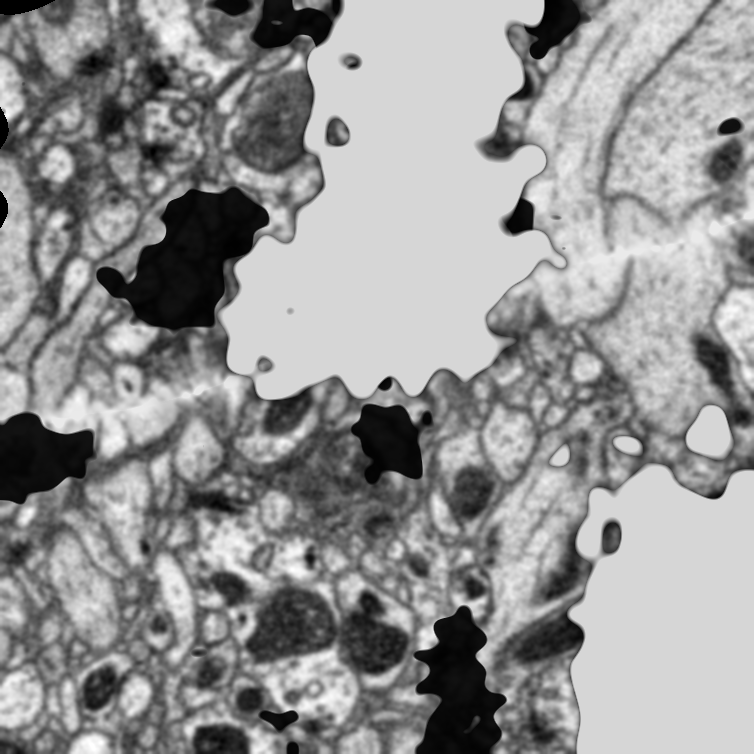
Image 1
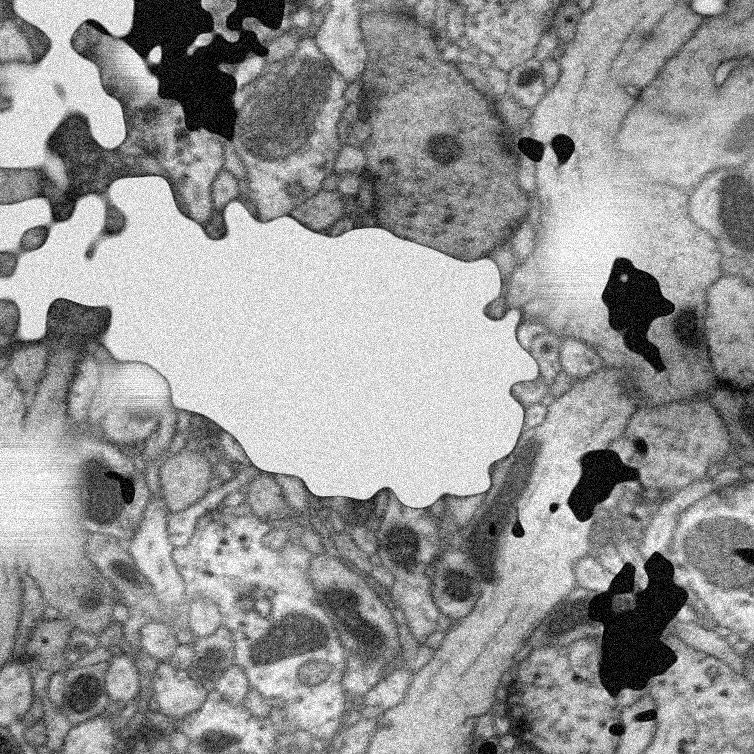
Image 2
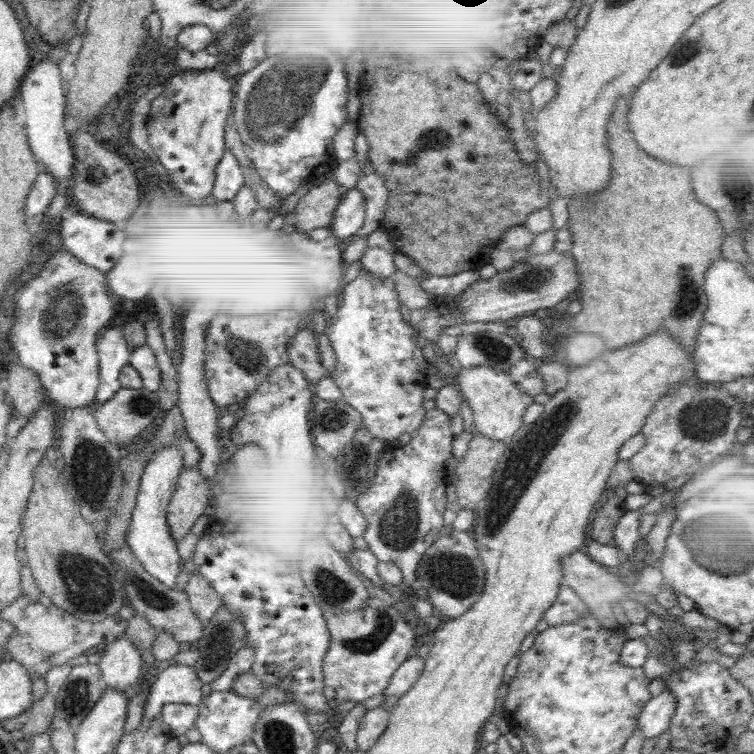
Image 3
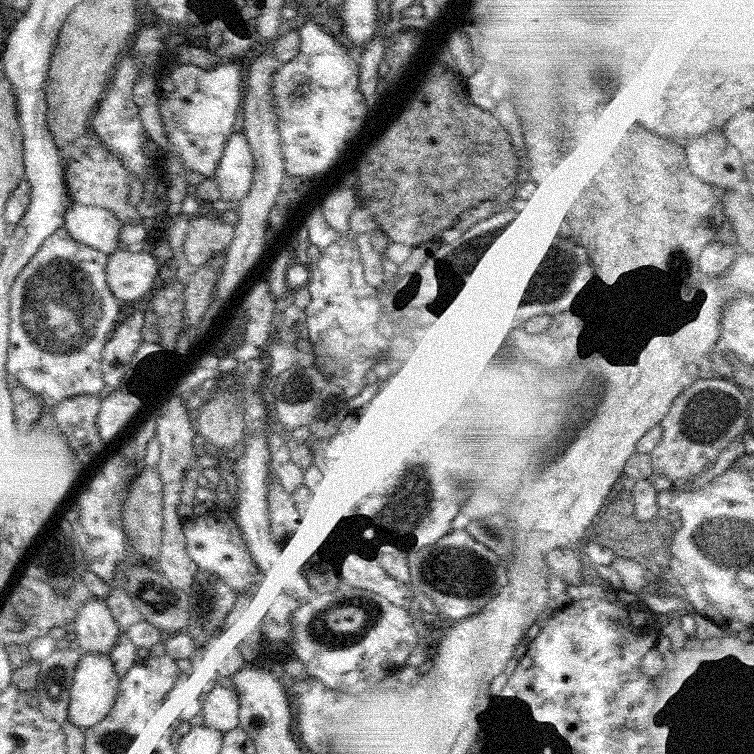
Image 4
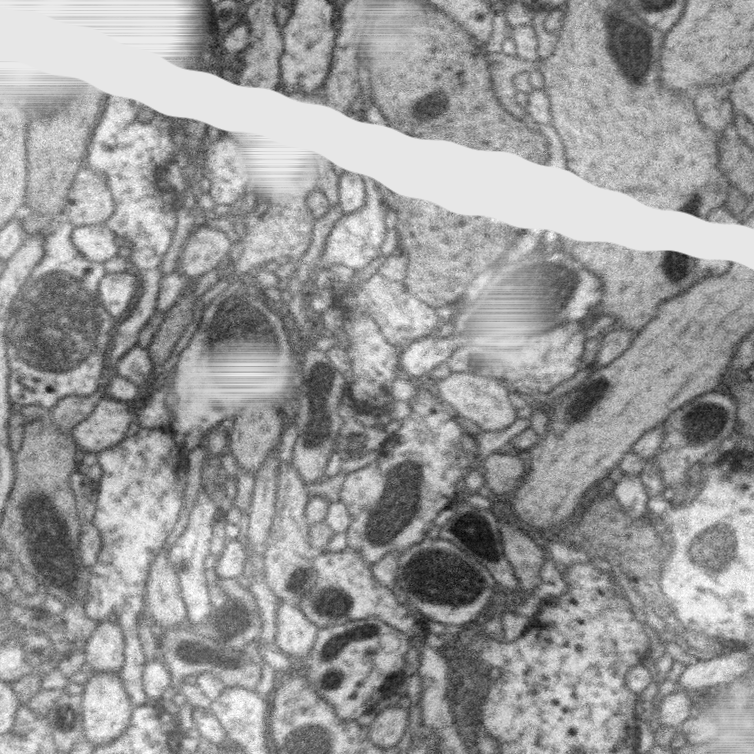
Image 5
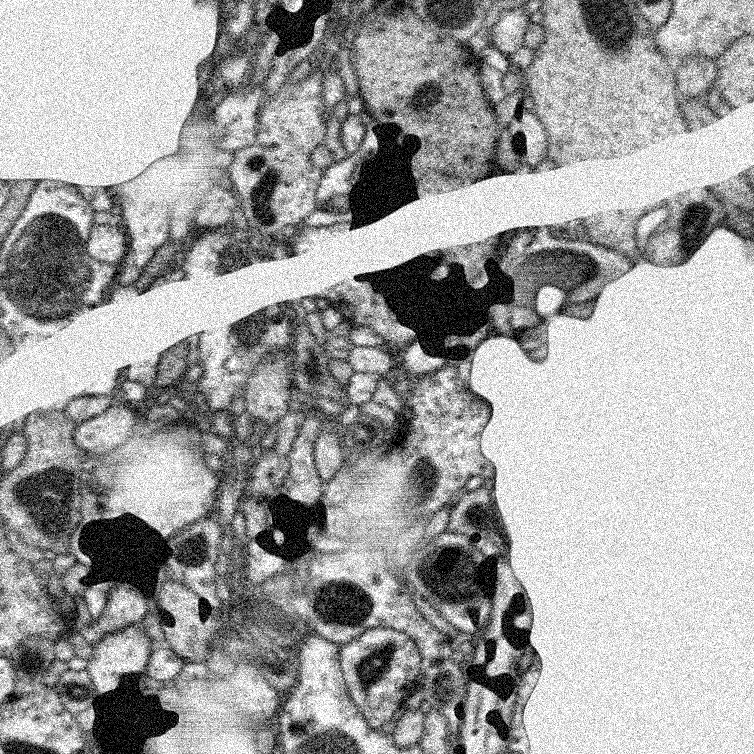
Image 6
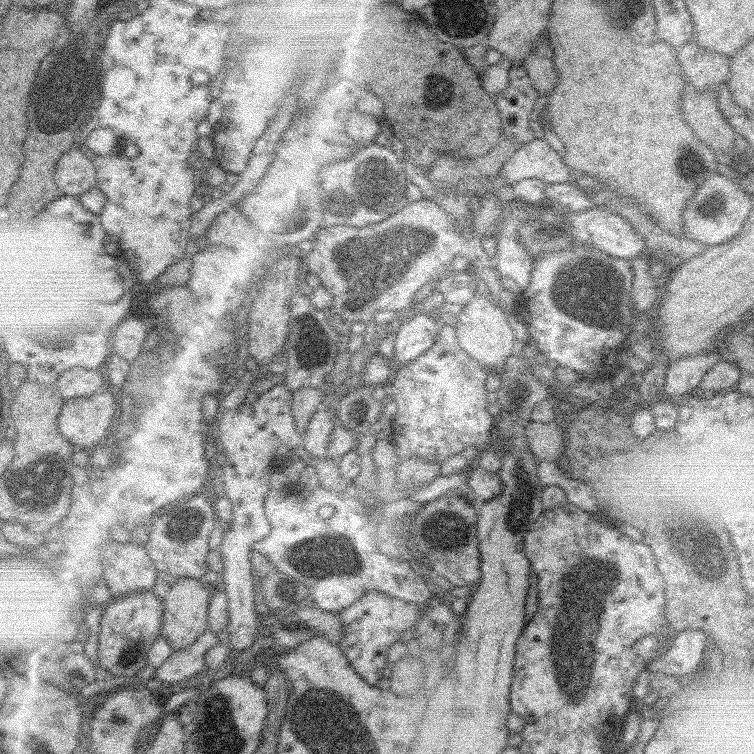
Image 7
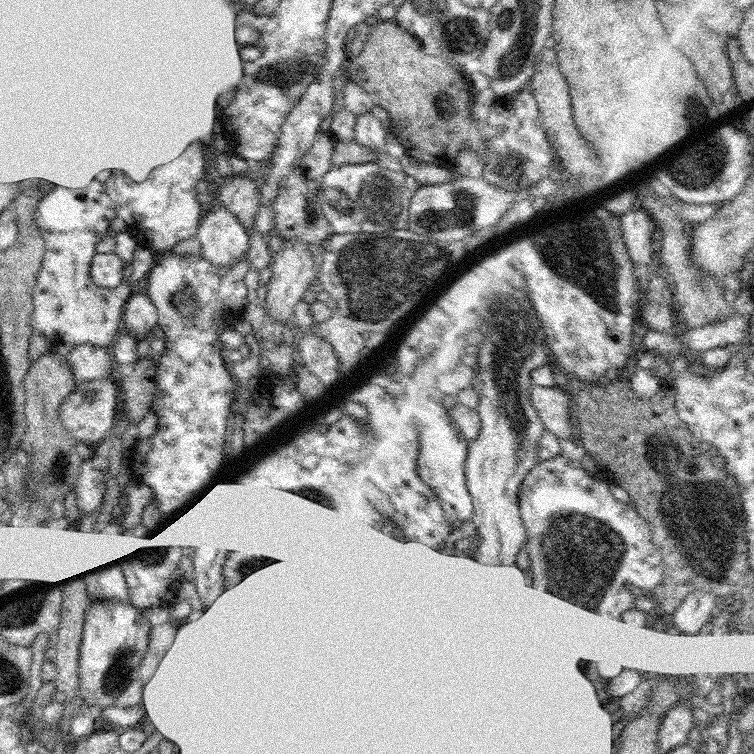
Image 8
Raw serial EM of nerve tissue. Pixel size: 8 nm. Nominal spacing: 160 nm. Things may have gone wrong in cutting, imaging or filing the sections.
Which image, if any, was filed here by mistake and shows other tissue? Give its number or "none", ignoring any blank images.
none

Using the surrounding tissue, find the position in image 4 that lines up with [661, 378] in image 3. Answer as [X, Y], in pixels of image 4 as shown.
[663, 380]

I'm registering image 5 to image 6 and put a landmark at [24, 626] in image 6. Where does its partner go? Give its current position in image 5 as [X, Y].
[16, 646]

